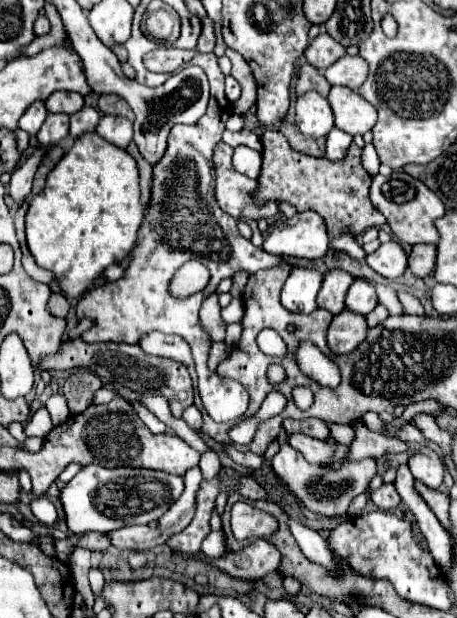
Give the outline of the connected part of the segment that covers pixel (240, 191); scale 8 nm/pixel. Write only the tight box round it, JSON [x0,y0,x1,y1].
[214,143,278,217]

